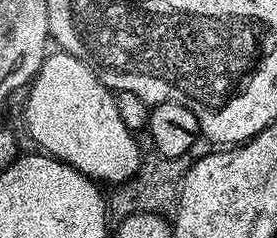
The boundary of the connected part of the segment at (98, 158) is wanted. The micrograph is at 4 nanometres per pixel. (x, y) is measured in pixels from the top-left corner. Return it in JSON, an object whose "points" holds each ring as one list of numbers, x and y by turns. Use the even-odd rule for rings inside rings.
{"points":[[61,49,47,54,38,74,29,84,26,95,26,131,39,143,41,150,47,155,53,155,61,163,67,163,75,167,81,175,87,175,89,179,99,184,114,183,121,185,139,174,144,151,138,148,135,132,128,129,128,125,122,116,122,110,118,107,115,92,106,87,84,61,72,57]]}

